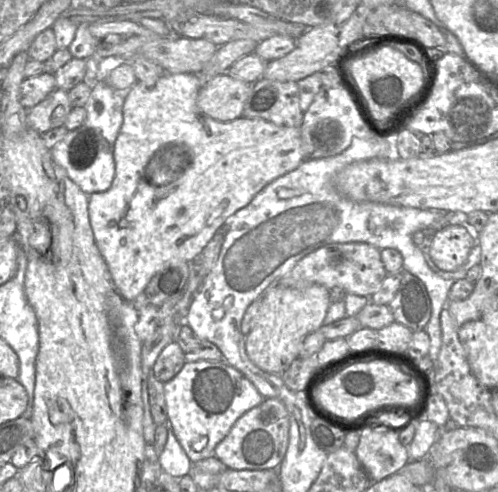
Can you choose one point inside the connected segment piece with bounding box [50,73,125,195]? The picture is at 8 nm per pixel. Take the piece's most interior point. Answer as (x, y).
(87, 154)

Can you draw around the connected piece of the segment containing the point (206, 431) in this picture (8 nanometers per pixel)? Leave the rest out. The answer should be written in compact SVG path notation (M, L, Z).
M225 361L186 362L174 378L164 383L164 397L168 422L191 463L214 456L216 445L237 419L264 400L244 375Z

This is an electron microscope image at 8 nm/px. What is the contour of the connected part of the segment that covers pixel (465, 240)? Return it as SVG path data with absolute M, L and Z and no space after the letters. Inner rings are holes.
M465 224L446 225L436 231L430 257L439 269L453 272L466 262L476 242L478 235Z

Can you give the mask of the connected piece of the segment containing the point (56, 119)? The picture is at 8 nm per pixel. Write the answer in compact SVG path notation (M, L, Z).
M53 90L43 101L27 110L26 119L29 128L43 134L64 125L72 111L68 91Z

